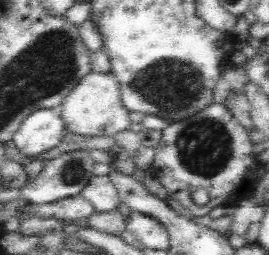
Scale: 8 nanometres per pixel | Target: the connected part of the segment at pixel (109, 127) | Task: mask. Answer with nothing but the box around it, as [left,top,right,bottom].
[58,71,132,138]

